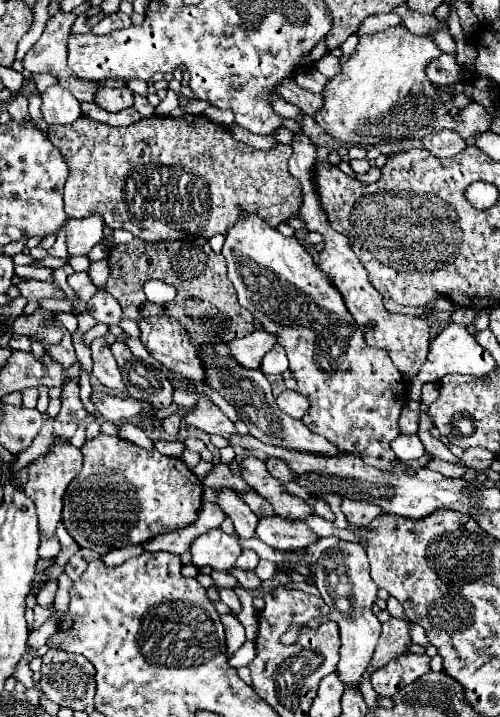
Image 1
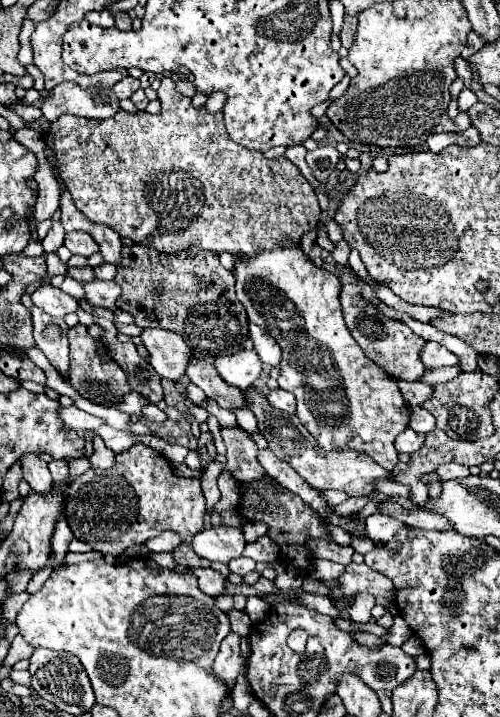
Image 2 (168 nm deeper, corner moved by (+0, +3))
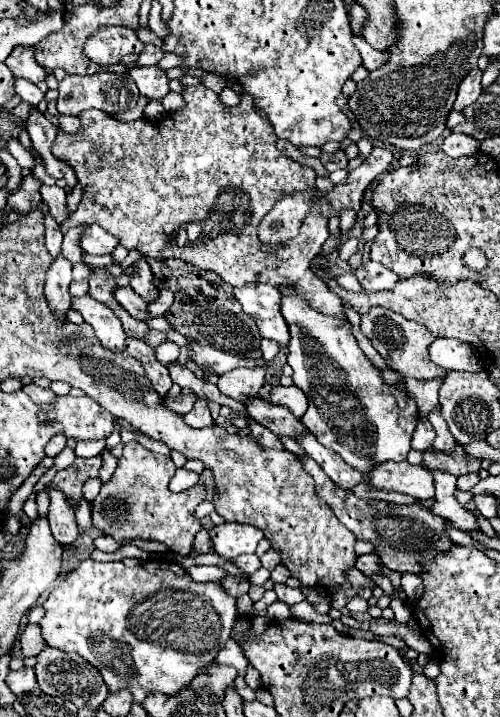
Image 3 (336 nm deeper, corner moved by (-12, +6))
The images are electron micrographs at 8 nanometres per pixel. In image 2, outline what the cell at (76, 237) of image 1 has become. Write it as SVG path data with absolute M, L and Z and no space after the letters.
M68 232L66 238L64 238L64 246L72 254L78 254L78 256L84 256L84 258L88 258L88 256L92 256L100 250L98 244L94 242L94 238L88 232Z

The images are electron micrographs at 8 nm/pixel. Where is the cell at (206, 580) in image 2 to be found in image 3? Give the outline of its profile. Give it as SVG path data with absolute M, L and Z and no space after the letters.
M194 565L188 569L190 577L194 577L196 581L222 581L226 577L226 569L216 567L216 565Z

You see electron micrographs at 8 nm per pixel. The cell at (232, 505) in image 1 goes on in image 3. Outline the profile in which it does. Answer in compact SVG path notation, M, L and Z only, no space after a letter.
M278 549L266 551L266 553L260 557L260 561L262 561L262 567L266 567L266 569L272 571L272 569L280 563L280 551L278 551Z

